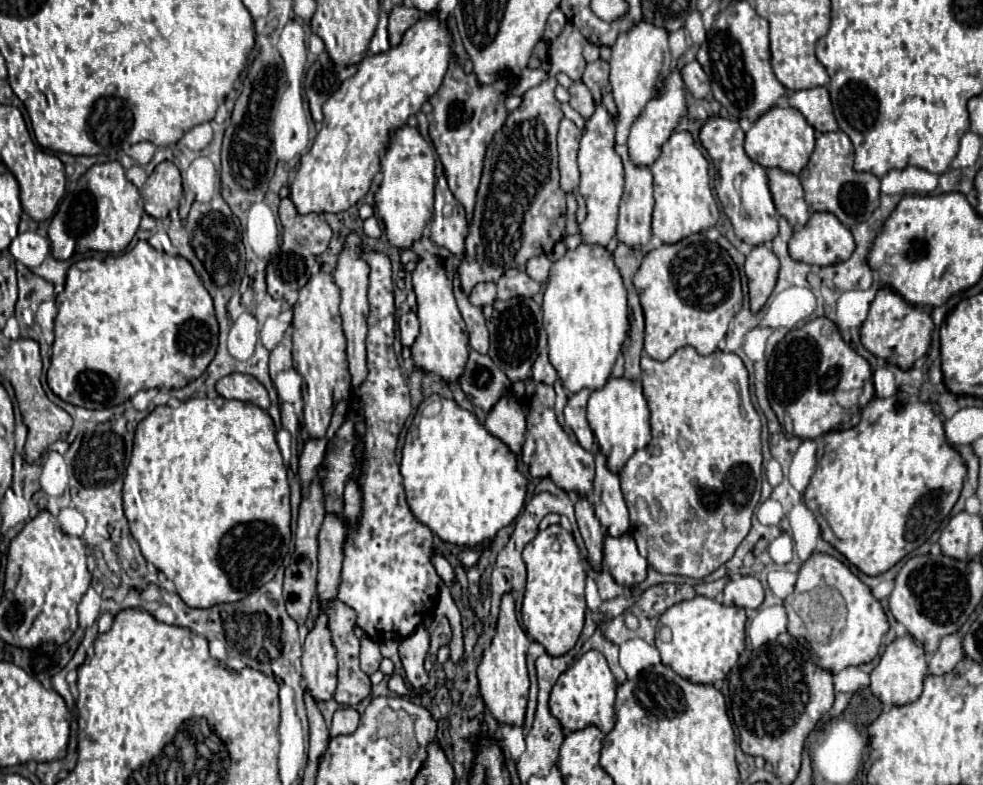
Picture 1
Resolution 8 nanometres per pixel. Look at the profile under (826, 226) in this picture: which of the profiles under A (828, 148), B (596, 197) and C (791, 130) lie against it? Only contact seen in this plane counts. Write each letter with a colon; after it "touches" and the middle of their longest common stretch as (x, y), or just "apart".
A: touches (834, 215)
B: apart
C: apart

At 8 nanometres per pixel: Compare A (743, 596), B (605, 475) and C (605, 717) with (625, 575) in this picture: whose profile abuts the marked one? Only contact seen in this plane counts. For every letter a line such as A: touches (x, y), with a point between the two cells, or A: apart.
A: apart
B: touches (617, 535)
C: apart

